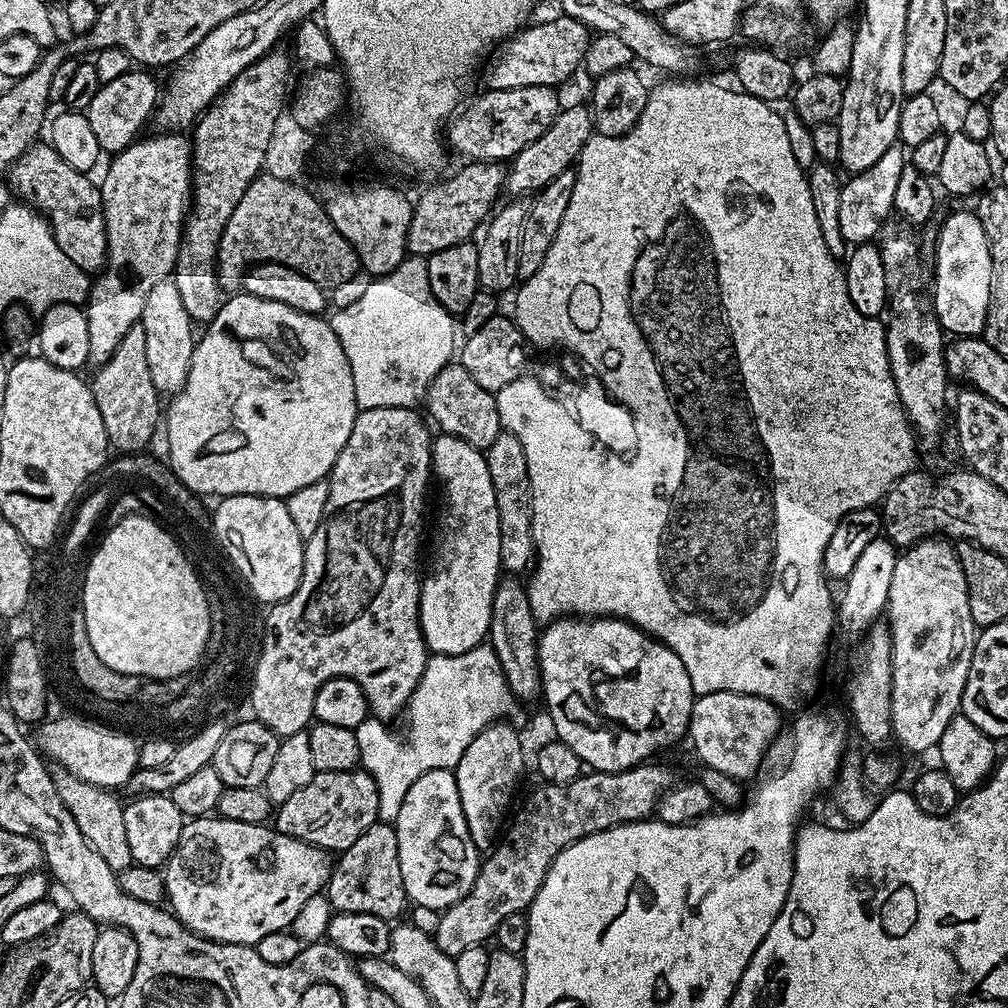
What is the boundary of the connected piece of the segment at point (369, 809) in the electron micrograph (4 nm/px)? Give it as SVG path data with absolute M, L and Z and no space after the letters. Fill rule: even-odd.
M316 772L291 798L286 798L274 812L277 832L323 848L332 854L345 852L370 826L380 820L378 786L369 772Z

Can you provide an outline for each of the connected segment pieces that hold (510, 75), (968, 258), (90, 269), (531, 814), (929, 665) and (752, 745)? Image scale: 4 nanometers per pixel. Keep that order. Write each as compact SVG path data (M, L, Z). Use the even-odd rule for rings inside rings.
M563 14L541 24L529 23L515 36L509 36L491 53L484 80L491 90L518 90L518 86L546 86L556 88L581 71L588 49L590 29L582 22Z
M975 211L950 213L941 222L940 233L936 236L936 289L932 292L932 300L930 296L936 321L949 337L983 333L990 306L991 277L990 246Z
M37 142L20 155L8 170L7 183L13 184L13 197L33 207L52 226L52 233L62 246L62 254L83 272L99 274L108 263L108 243L104 229L104 207L99 187L91 175L68 165L48 142Z
M645 762L621 772L588 770L569 784L544 782L539 785L541 788L534 789L521 802L520 809L518 804L511 813L498 843L483 857L470 894L440 912L440 921L434 930L438 950L455 958L469 946L491 941L502 918L530 907L554 858L558 858L566 846L619 824L649 819L660 797L673 791L677 783L675 774L666 765L656 763Z
M947 539L919 540L897 555L894 574L890 574L886 625L892 639L890 718L895 743L900 743L908 752L924 752L932 747L935 749L949 735L952 720L960 712L978 635L978 625L972 621L970 614L966 574L962 574L962 562L955 547Z
M715 692L696 696L688 723L687 739L705 768L721 772L730 778L747 782L760 768L770 749L781 735L781 709L766 698L737 692Z

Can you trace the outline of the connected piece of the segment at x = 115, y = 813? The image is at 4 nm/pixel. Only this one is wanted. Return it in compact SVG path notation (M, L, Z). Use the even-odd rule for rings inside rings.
M57 767L52 772L52 781L58 790L58 798L62 798L62 806L70 810L78 830L82 830L82 838L86 838L86 842L90 842L90 846L98 850L98 855L106 861L106 866L110 866L118 874L130 867L133 863L132 855L126 839L124 804L116 797L119 795L115 791L94 786L62 767Z

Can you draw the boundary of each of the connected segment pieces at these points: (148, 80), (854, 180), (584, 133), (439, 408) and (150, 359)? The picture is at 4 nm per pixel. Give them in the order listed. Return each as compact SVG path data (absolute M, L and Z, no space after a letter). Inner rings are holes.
M133 70L122 74L114 82L101 84L98 94L94 94L94 102L90 102L86 115L101 153L115 154L128 148L143 133L140 131L144 123L151 116L153 119L158 108L158 88L156 92L156 80L148 72L151 71Z
M894 146L886 150L886 154L882 154L882 158L874 162L874 166L849 175L841 183L842 199L838 205L838 227L842 229L845 245L866 244L881 235L882 229L889 223L888 216L893 215L894 194L898 191L898 177L902 174L905 163L905 149Z
M572 104L569 106L564 106L561 107L560 113L557 114L557 116L554 118L554 122L550 126L550 130L546 130L546 134L542 134L542 138L534 138L534 142L530 142L530 146L526 146L526 150L522 150L520 153L518 153L517 156L513 156L511 161L510 161L510 167L507 169L506 172L506 188L507 191L510 193L511 191L513 192L514 195L513 197L520 198L520 195L523 194L523 192L528 192L527 194L534 194L538 192L540 189L544 188L548 183L550 183L551 180L554 178L558 178L558 174L562 174L563 172L569 171L579 161L580 159L580 151L583 150L583 148L586 146L586 142L588 139L591 138L591 136L594 135L594 129L592 127L592 114L591 111L587 107L584 108L580 104Z
M448 362L442 370L438 370L428 387L427 415L430 420L432 415L431 423L436 423L443 435L462 438L462 442L470 442L470 446L487 450L502 431L502 408L496 405L496 400L493 393L482 390L482 386L478 386L478 382L466 374L461 364Z
M175 279L158 282L146 298L146 310L142 310L140 325L146 330L146 362L150 366L150 379L156 391L161 394L175 394L186 382L190 374L192 351L196 349L196 340L192 336L194 322L186 314L186 306L178 294Z

